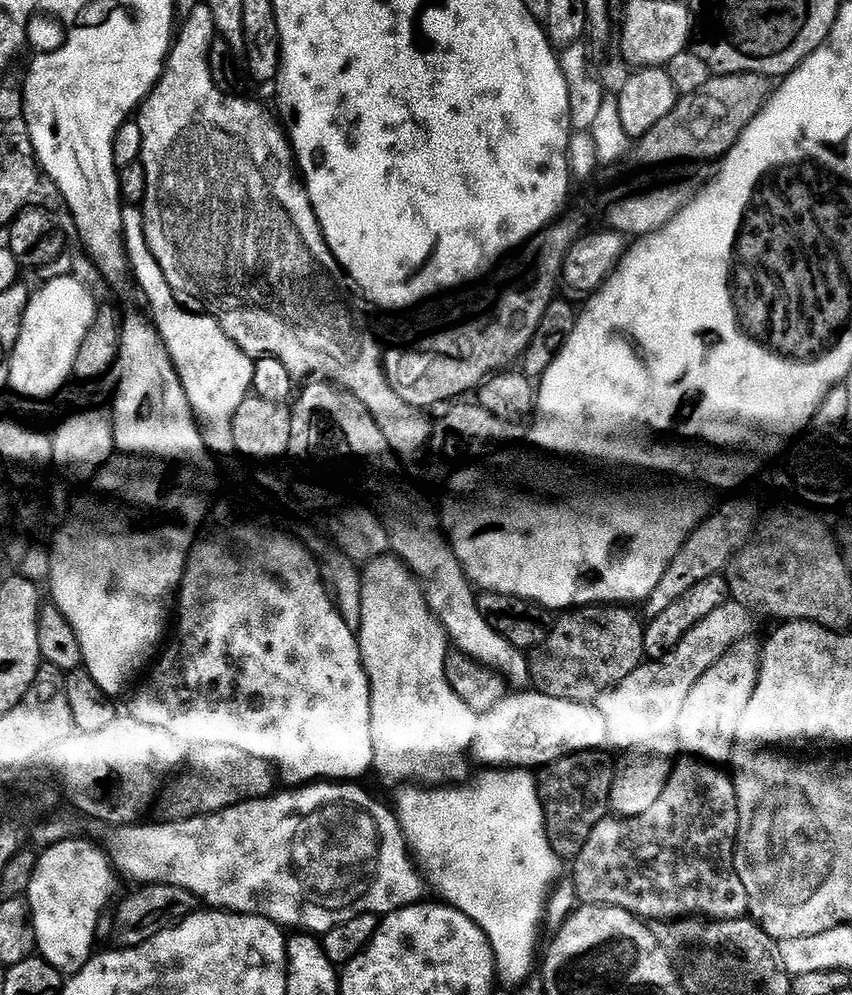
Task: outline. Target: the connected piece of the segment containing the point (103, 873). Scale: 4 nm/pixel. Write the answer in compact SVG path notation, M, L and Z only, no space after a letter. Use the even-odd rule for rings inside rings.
M57 844L39 853L36 873L28 887L26 899L32 911L39 955L62 973L79 972L93 955L92 947L98 941L98 934L93 932L92 924L99 928L102 924L96 912L105 915L100 904L108 908L109 903L104 900L104 896L112 900L108 888L118 888L117 873L108 876L108 871L113 868L104 868L104 861L96 856L96 852L76 852L76 848L60 848ZM88 860L96 860L96 864L88 864ZM80 880L92 880L92 884L84 884L84 888L80 888ZM80 892L84 892L88 900L84 900Z

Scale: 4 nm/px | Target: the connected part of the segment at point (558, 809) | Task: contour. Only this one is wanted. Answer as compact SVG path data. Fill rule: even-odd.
M565 758L545 765L537 779L540 799L545 804L545 824L552 849L561 859L575 860L582 852L601 820L611 809L612 786L616 768L606 758L586 759L582 766L575 759Z

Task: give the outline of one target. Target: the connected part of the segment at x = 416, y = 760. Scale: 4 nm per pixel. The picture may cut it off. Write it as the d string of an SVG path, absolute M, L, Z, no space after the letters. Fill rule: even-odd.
M385 554L377 555L375 558L369 559L367 561L368 565L363 565L362 568L362 606L360 607L360 623L358 625L358 639L360 641L360 659L364 661L364 669L368 675L368 685L370 686L370 734L372 735L372 745L374 746L374 762L372 763L375 775L380 775L384 780L393 780L396 786L456 786L461 782L467 781L468 776L468 756L470 760L470 753L473 751L474 745L478 739L478 714L474 710L470 710L470 706L466 706L466 702L462 702L462 698L458 698L458 694L454 694L454 690L450 686L450 682L446 678L446 658L448 657L450 651L450 641L446 633L444 633L444 628L440 624L440 620L434 613L430 610L428 605L428 600L424 596L424 588L421 586L420 581L417 580L416 575L409 570L407 564L403 560L397 558L395 555L389 554L389 556L384 556Z

